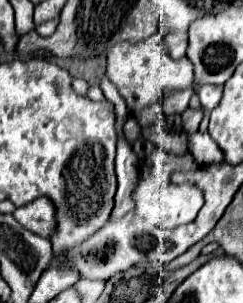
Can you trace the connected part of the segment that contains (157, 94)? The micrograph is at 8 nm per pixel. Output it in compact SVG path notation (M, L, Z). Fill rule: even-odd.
M150 36L136 44L122 42L110 48L106 52L106 76L118 88L128 108L134 112L150 105L161 108L161 100L164 96L162 88L176 88L176 90L190 88L194 82L194 66L190 64L188 58L180 58L180 60L170 58L162 40L156 36Z

